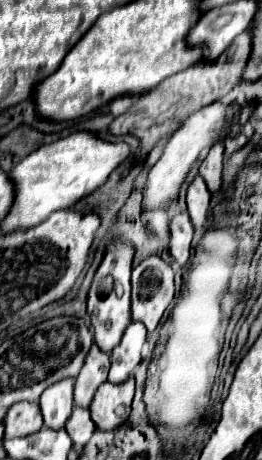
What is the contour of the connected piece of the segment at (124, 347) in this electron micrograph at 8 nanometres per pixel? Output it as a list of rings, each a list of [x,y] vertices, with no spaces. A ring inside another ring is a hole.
[[[132,322],[126,328],[120,344],[112,350],[112,356],[110,356],[112,366],[110,366],[108,380],[112,384],[124,382],[130,376],[130,372],[140,364],[144,342],[146,342],[144,326],[140,326],[140,322]]]

